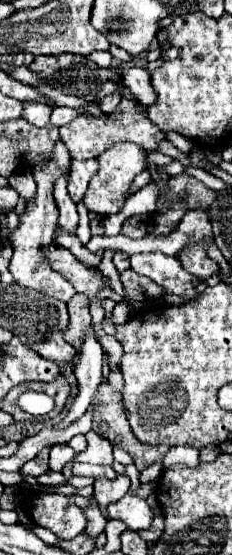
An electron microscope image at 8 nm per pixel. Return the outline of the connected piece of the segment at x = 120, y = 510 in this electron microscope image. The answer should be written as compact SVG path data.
M125 495L117 503L111 503L107 507L107 515L109 515L109 519L125 521L127 527L133 531L147 529L153 521L151 507L147 505L145 499L141 499L137 495Z

